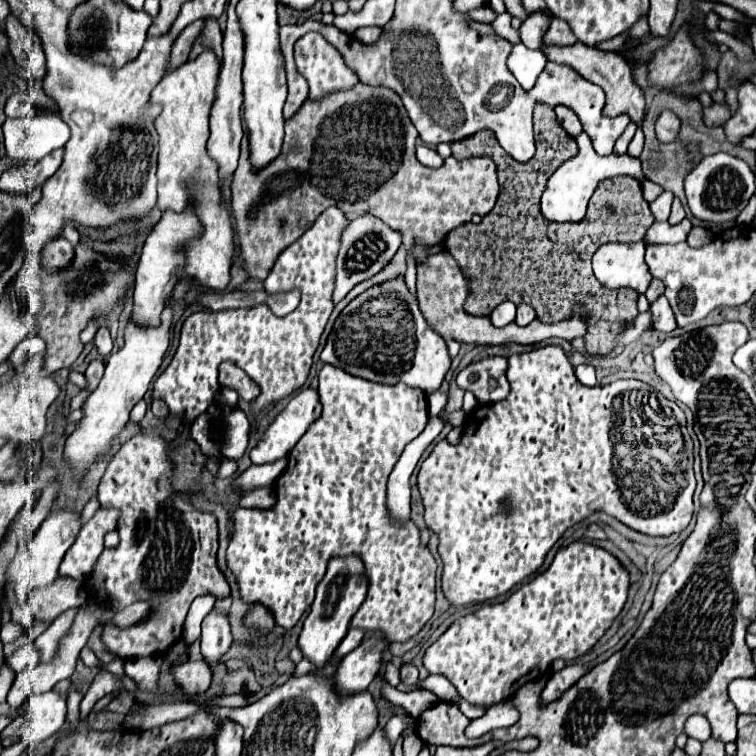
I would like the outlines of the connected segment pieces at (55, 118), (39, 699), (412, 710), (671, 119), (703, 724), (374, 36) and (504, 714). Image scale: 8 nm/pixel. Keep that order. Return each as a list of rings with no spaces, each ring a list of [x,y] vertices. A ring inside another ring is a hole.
[[[56,111],[32,119],[6,119],[4,123],[6,155],[24,165],[36,165],[54,149],[64,147],[68,139],[70,129]]]
[[[48,691],[44,695],[30,695],[28,715],[32,737],[36,741],[44,741],[62,729],[66,701],[56,691]]]
[[[384,681],[384,689],[382,689],[384,697],[390,703],[396,703],[398,707],[402,707],[404,711],[408,711],[414,719],[418,719],[426,709],[430,709],[432,705],[438,703],[438,699],[434,697],[434,693],[424,691],[424,689],[414,689],[412,693],[400,693],[396,687],[388,685],[388,681]]]
[[[662,111],[662,115],[656,121],[658,139],[668,143],[668,141],[678,137],[678,129],[680,129],[680,119],[672,111]]]
[[[692,715],[688,717],[686,725],[684,725],[684,733],[688,737],[694,737],[698,741],[708,741],[710,739],[710,725],[708,719],[704,715]]]
[[[360,27],[354,32],[354,37],[364,44],[372,44],[379,39],[381,33],[381,27]]]
[[[502,701],[502,703],[492,705],[488,709],[488,715],[484,715],[476,721],[470,721],[466,735],[468,737],[482,737],[482,735],[486,735],[488,731],[494,731],[494,729],[512,727],[518,719],[520,719],[520,715],[518,715],[516,707],[512,705],[512,701]]]

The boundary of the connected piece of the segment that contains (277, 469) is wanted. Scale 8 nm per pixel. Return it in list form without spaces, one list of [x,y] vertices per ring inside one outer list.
[[[278,459],[266,465],[252,465],[240,475],[240,479],[236,477],[231,487],[232,489],[246,489],[246,491],[256,489],[256,487],[268,487],[276,481],[276,477],[284,471],[284,467],[286,467],[286,459]]]

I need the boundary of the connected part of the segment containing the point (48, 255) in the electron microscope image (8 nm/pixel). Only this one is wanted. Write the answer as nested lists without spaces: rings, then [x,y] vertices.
[[[56,239],[46,245],[42,253],[42,267],[46,267],[48,273],[58,273],[60,269],[68,269],[74,257],[74,247],[64,239]]]

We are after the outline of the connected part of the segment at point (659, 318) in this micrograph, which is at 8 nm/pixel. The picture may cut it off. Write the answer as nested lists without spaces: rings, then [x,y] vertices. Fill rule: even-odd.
[[[662,295],[658,297],[652,305],[650,305],[650,311],[652,311],[652,325],[656,331],[674,331],[676,329],[676,319],[674,319],[674,313],[668,305],[668,299]]]

